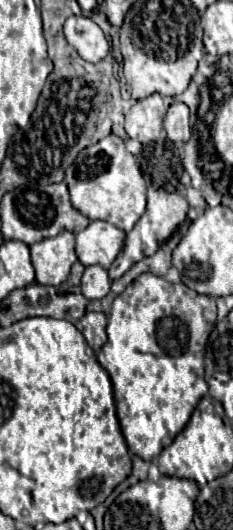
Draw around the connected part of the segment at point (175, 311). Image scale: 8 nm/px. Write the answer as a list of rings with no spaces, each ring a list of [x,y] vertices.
[[[174,266],[171,270],[172,282],[166,277],[146,272],[140,274],[120,296],[116,296],[107,318],[107,342],[98,354],[98,362],[112,380],[116,414],[128,450],[142,460],[156,458],[168,444],[172,444],[176,434],[190,420],[198,400],[208,392],[208,384],[204,380],[204,346],[216,322],[216,302],[210,296],[190,290],[182,284],[180,272]]]

